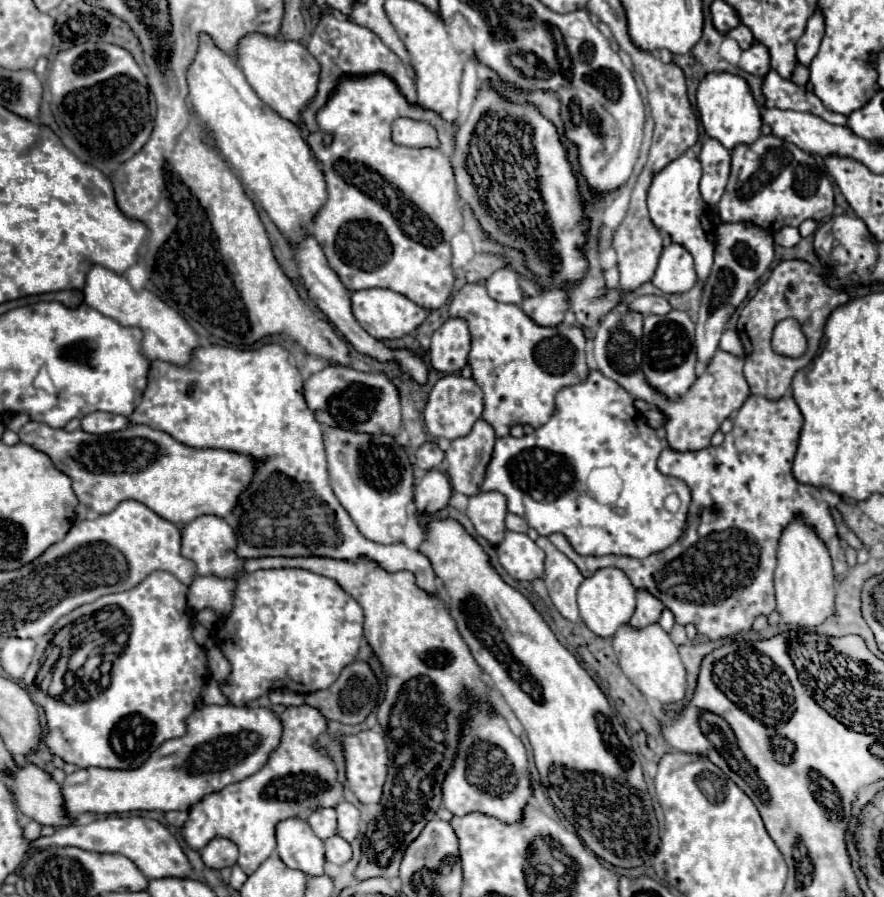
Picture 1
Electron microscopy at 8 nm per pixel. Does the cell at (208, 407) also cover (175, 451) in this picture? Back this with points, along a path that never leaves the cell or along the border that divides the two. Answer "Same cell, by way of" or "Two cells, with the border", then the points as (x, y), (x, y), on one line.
Two cells, with the border (130, 425), (144, 424), (151, 428), (162, 430), (175, 438), (177, 442), (181, 442), (181, 444), (191, 448), (214, 448), (242, 454)

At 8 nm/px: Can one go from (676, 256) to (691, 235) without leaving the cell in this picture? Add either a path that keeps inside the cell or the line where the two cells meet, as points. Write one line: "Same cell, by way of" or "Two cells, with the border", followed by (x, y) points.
Two cells, with the border (672, 243), (682, 244), (682, 247), (687, 248), (687, 250), (689, 250), (690, 252), (690, 255), (693, 255), (695, 270), (697, 271), (699, 282)

